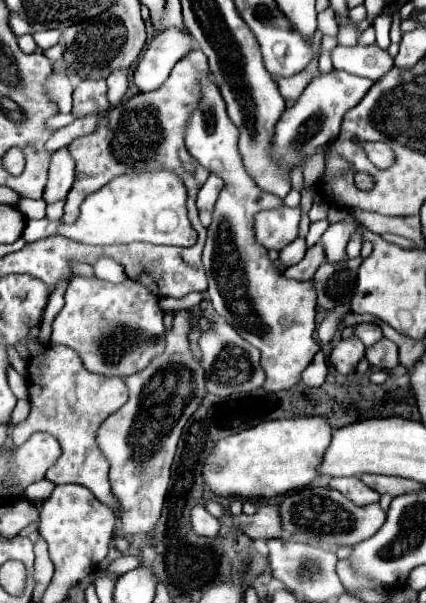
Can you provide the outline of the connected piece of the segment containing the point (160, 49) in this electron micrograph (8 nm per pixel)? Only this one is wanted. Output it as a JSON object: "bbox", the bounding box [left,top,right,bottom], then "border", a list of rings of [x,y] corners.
{"bbox":[134,29,194,91],"border":[[[166,29],[158,33],[152,43],[146,47],[136,71],[134,83],[140,91],[158,89],[170,75],[170,69],[188,53],[192,53],[194,39],[188,31],[182,29]]]}

